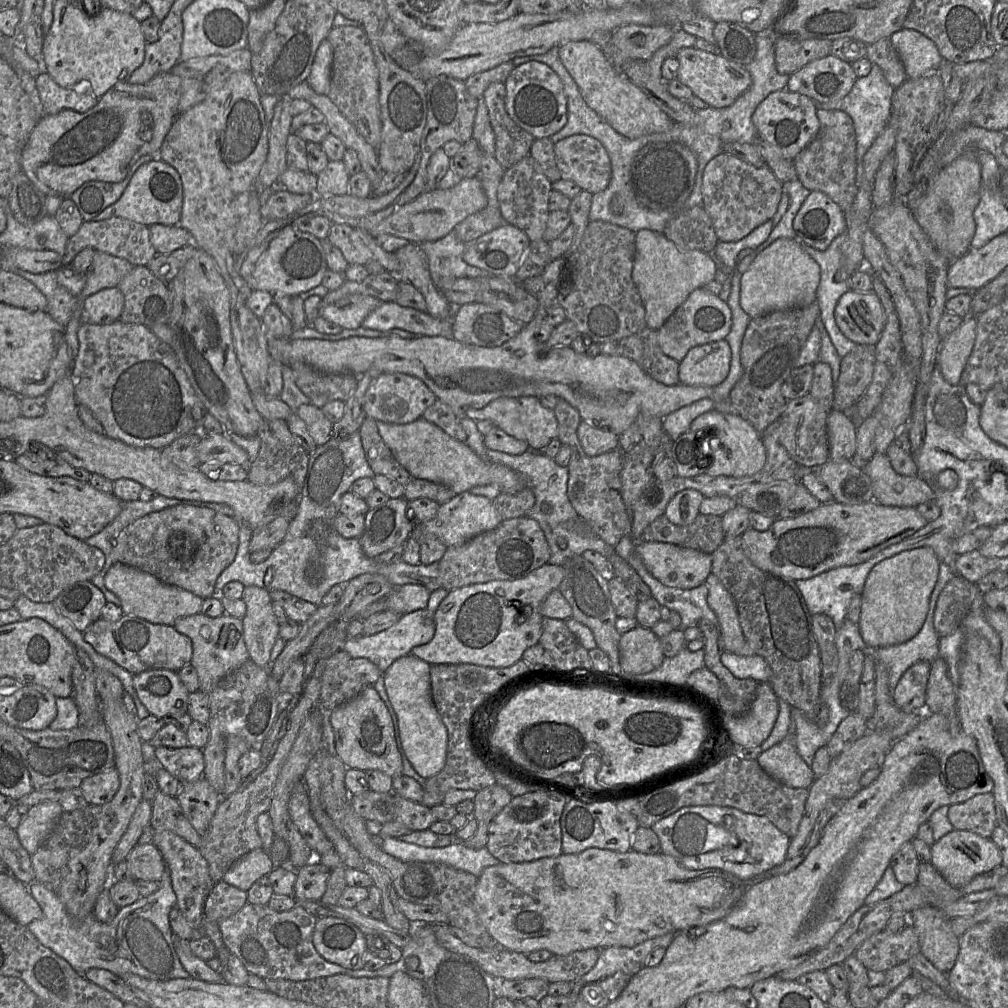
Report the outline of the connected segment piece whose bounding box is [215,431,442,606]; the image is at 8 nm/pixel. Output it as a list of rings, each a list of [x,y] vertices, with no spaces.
[[[359,431],[338,439],[330,438],[317,446],[308,456],[305,479],[298,495],[297,512],[290,521],[283,541],[276,546],[269,557],[254,564],[250,560],[249,544],[253,529],[239,525],[239,544],[233,562],[217,578],[216,594],[229,582],[238,581],[247,586],[257,586],[268,591],[282,590],[316,606],[332,586],[345,585],[351,579],[362,574],[384,576],[393,587],[405,584],[424,586],[430,592],[440,589],[438,565],[411,565],[403,561],[379,563],[375,558],[367,557],[356,538],[344,538],[337,533],[334,519],[338,514],[340,500],[359,478],[373,478],[375,473],[369,466],[361,443]]]

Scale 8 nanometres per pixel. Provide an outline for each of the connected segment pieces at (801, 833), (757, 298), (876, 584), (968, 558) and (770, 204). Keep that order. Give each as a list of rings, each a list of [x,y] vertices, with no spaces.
[[[867,731],[852,746],[831,759],[827,772],[814,780],[809,787],[804,814],[796,835],[791,838],[785,860],[761,877],[786,874],[795,869],[819,843],[827,823],[839,812],[844,804],[860,790],[860,778],[869,769],[879,767],[893,745],[890,732]]]
[[[779,238],[760,252],[741,275],[740,306],[750,318],[807,306],[816,301],[820,281],[818,264],[796,239]]]
[[[929,547],[903,551],[876,564],[861,593],[859,628],[867,649],[902,644],[912,639],[925,621],[940,560]]]
[[[977,550],[956,556],[955,573],[966,579],[967,581],[976,584],[982,577],[988,573],[1004,569],[1004,562],[998,558],[987,558],[981,555]]]
[[[721,153],[704,168],[701,192],[702,207],[713,223],[718,240],[735,242],[774,216],[783,188],[767,166],[755,167],[732,155]]]

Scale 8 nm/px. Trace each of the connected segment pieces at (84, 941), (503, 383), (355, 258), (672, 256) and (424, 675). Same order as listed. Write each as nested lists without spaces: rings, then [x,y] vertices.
[[[167,869],[154,893],[118,909],[115,918],[108,923],[98,921],[93,912],[83,919],[73,918],[60,898],[44,884],[33,882],[28,891],[39,904],[42,917],[32,921],[27,928],[43,946],[67,961],[77,973],[97,968],[119,977],[130,973],[158,981],[190,978],[173,945],[169,913],[176,906],[176,895]]]
[[[539,306],[534,318],[524,325],[518,335],[497,347],[463,344],[451,336],[416,336],[412,339],[383,336],[377,338],[349,337],[337,341],[269,338],[268,351],[272,360],[279,361],[283,365],[303,362],[328,374],[352,373],[361,376],[368,371],[378,371],[414,376],[422,380],[438,400],[449,405],[459,419],[465,417],[467,409],[482,408],[500,397],[534,396],[542,398],[554,395],[566,400],[576,408],[583,421],[609,429],[618,436],[625,432],[640,414],[651,414],[663,419],[684,406],[703,398],[712,397],[713,390],[709,386],[687,386],[681,383],[673,386],[664,385],[651,378],[634,361],[626,357],[603,354],[588,356],[575,352],[570,346],[549,348],[545,343],[540,343],[536,339],[536,333],[546,319],[547,309]]]
[[[332,223],[327,239],[341,250],[349,265],[365,265],[373,259],[373,253],[362,240],[359,229]]]
[[[647,229],[635,233],[635,246],[632,279],[645,309],[646,325],[658,331],[692,291],[714,280],[716,261],[710,253],[680,250],[663,234]]]
[[[409,654],[395,660],[382,673],[387,696],[397,716],[403,751],[413,769],[425,779],[443,769],[448,744],[447,729],[431,696],[430,667],[427,662]]]

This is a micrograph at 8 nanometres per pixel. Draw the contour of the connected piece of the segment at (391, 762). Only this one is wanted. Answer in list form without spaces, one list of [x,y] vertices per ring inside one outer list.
[[[368,685],[354,698],[333,709],[330,722],[336,755],[347,768],[379,770],[391,777],[402,775],[402,761],[395,741],[392,718],[372,685]]]

